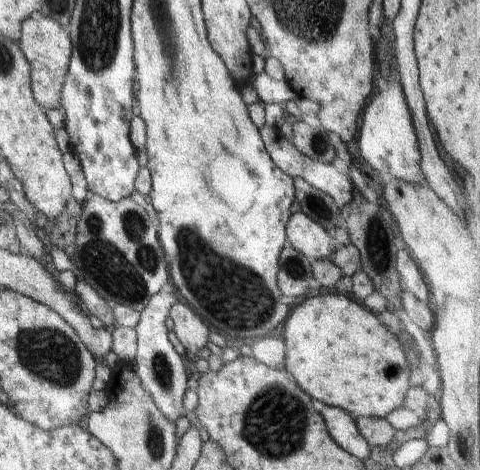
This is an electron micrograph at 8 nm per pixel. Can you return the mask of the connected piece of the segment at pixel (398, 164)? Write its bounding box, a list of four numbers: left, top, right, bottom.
[357,62,424,185]

